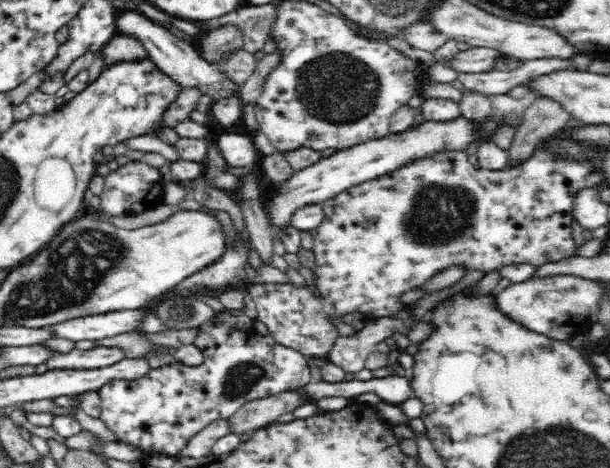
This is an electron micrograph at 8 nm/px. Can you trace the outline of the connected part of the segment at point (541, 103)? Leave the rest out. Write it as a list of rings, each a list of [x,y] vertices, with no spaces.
[[[544,96],[537,97],[526,109],[521,125],[516,127],[515,137],[508,148],[508,168],[527,163],[539,148],[539,143],[567,129],[566,123],[570,119],[559,102]]]

